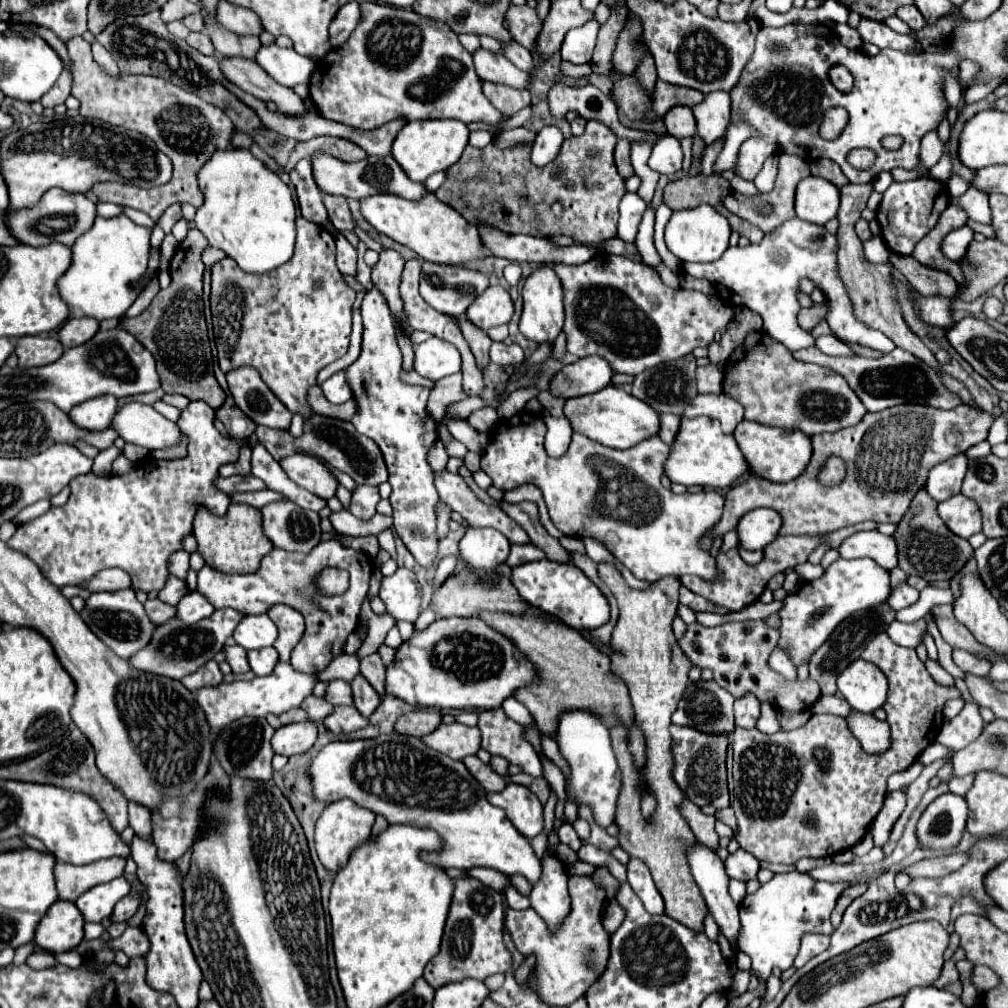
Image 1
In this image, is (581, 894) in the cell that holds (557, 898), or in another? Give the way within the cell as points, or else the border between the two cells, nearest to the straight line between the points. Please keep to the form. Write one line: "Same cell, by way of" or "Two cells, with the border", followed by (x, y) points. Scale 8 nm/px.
Two cells, with the border (531, 908), (542, 917), (551, 932), (560, 930), (571, 911), (571, 897), (568, 889), (569, 876)

